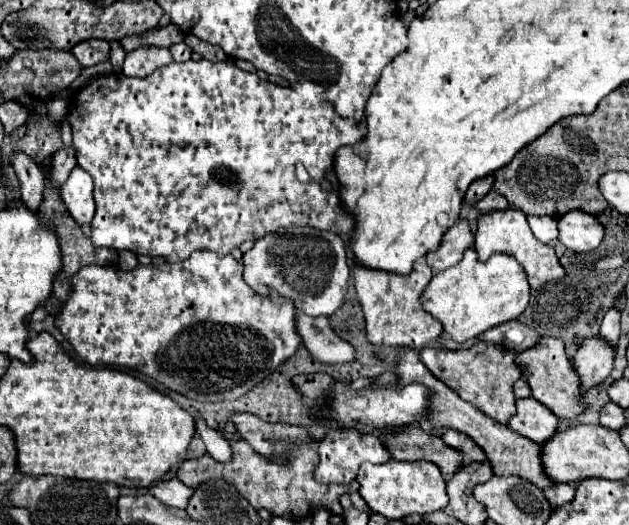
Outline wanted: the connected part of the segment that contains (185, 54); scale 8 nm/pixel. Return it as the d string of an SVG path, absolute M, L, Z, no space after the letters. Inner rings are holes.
M184 42L172 45L170 51L174 62L186 62L186 60L190 60L190 56L192 56L190 46L186 46ZM184 48L186 48L186 50L184 50Z

